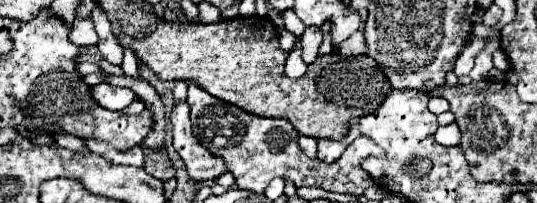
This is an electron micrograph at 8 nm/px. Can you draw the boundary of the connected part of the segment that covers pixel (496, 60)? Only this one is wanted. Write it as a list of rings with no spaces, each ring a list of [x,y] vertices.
[[[497,48],[497,50],[493,52],[493,64],[495,64],[495,68],[499,68],[501,72],[507,72],[507,70],[511,68],[509,58],[507,58],[507,54],[503,52],[503,48]]]

